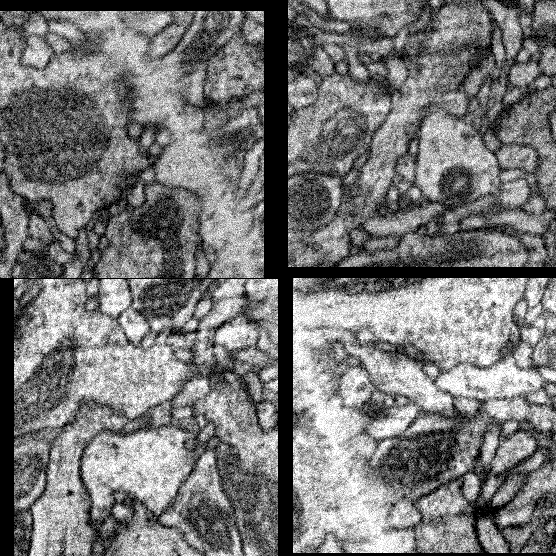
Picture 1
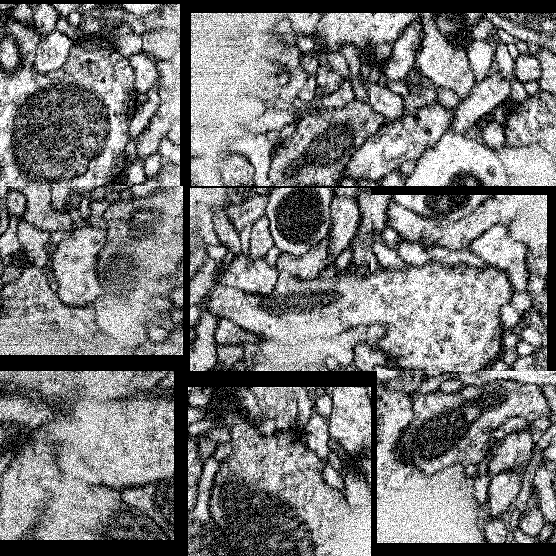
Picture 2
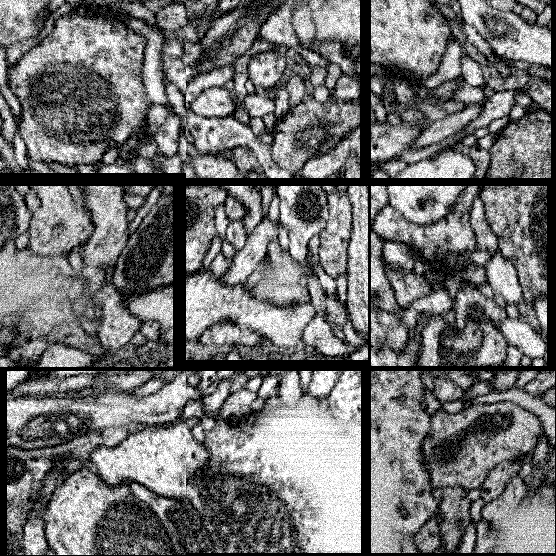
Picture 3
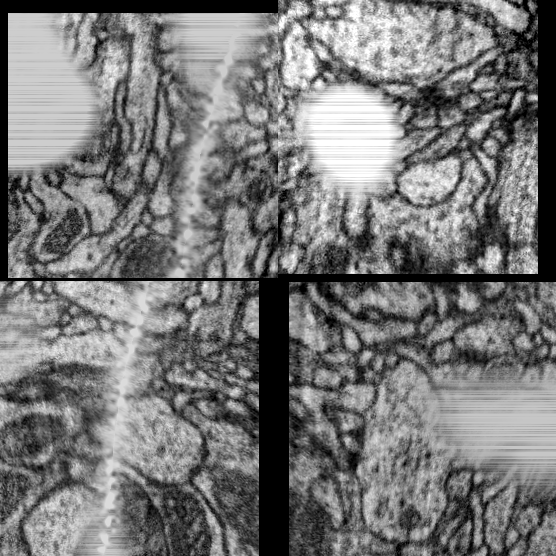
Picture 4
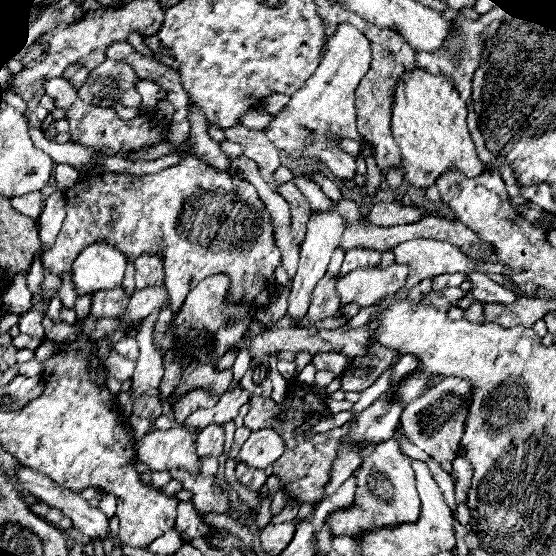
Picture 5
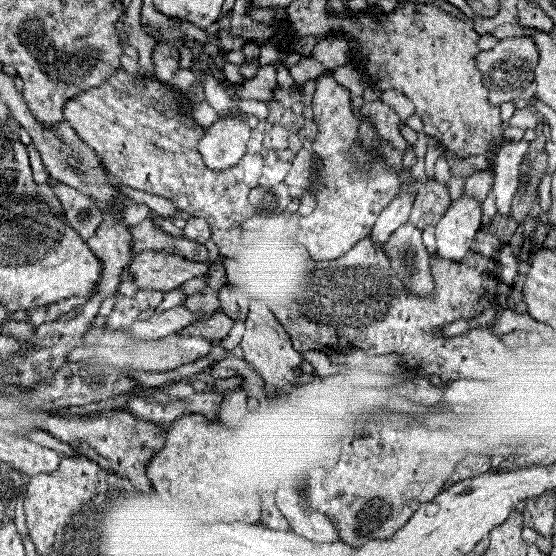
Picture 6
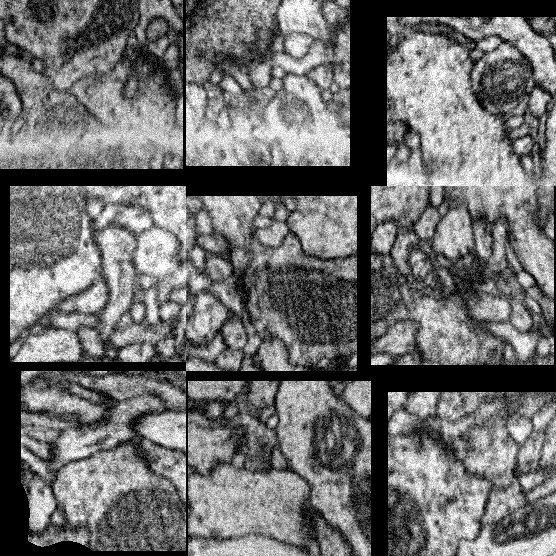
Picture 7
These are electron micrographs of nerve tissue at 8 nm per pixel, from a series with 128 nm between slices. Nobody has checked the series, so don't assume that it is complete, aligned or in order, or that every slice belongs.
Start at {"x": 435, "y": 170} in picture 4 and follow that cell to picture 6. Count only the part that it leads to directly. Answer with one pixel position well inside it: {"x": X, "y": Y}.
{"x": 456, "y": 232}

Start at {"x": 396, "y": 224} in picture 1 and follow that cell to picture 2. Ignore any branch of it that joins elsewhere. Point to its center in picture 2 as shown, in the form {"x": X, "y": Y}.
{"x": 414, "y": 253}

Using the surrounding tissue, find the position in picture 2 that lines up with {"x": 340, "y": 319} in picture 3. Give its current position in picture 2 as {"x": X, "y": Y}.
{"x": 333, "y": 336}

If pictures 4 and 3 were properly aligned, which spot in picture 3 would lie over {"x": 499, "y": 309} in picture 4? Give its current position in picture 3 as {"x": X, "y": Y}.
{"x": 484, "y": 317}

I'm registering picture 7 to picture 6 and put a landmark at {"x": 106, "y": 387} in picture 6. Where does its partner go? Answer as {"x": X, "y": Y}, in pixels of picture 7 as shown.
{"x": 145, "y": 395}

